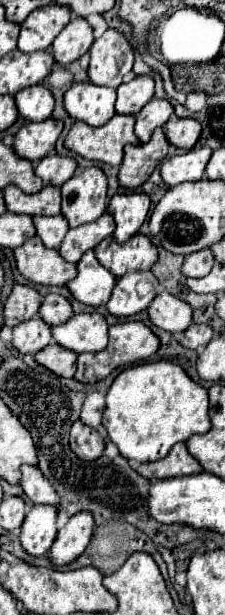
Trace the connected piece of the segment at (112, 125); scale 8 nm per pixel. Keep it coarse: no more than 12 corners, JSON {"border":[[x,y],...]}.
{"border":[[134,115],[106,125],[76,121],[64,145],[118,167],[134,135]]}

